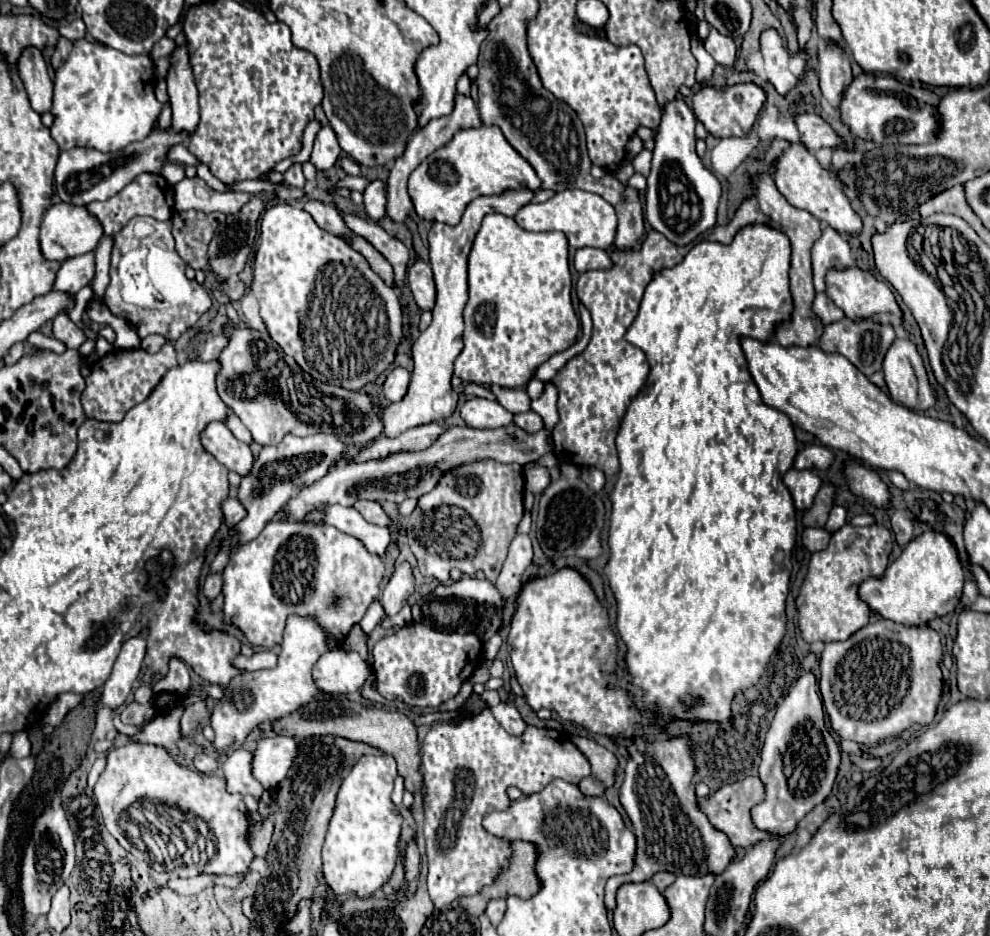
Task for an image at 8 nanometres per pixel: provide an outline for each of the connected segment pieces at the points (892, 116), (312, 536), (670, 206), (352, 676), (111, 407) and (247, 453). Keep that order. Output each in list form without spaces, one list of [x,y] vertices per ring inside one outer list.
[[[861,73],[845,89],[841,105],[839,105],[839,115],[841,115],[841,121],[851,129],[853,135],[867,139],[867,141],[875,141],[881,145],[885,143],[931,143],[939,129],[939,121],[935,117],[937,105],[939,105],[939,97],[927,89],[913,87],[909,83],[901,83],[895,77]]]
[[[273,519],[265,525],[257,539],[243,543],[231,557],[223,571],[223,595],[225,595],[225,623],[237,625],[251,645],[271,649],[281,643],[285,619],[289,615],[313,615],[331,639],[343,637],[355,623],[359,623],[367,607],[379,597],[379,585],[385,575],[385,567],[379,555],[371,555],[363,543],[351,535],[343,535],[335,527],[319,523],[293,523]]]
[[[675,99],[665,105],[659,133],[655,135],[653,163],[645,191],[645,217],[649,225],[671,239],[671,243],[687,247],[715,227],[719,199],[721,185],[717,177],[695,153],[695,115],[683,99]]]
[[[327,651],[313,669],[317,687],[325,693],[355,693],[367,681],[369,669],[355,651]]]
[[[169,341],[155,355],[143,349],[113,349],[91,369],[89,377],[85,377],[85,389],[81,395],[83,413],[89,419],[119,423],[131,407],[149,397],[149,393],[157,387],[167,369],[175,365],[177,365],[177,353]]]
[[[209,423],[201,433],[201,443],[229,471],[235,471],[241,477],[247,477],[251,473],[255,457],[249,445],[235,439],[225,423]]]

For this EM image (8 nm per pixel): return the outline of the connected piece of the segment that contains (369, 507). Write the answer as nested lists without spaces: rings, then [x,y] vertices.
[[[355,501],[353,507],[369,521],[369,523],[375,523],[375,525],[381,525],[385,527],[389,523],[389,517],[387,513],[381,509],[381,505],[377,505],[375,501]]]

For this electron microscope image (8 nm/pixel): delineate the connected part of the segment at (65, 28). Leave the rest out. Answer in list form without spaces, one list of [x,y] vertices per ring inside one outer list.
[[[75,19],[75,21],[71,21],[69,25],[59,25],[57,31],[59,31],[63,37],[67,37],[67,39],[77,41],[77,39],[81,39],[81,37],[85,35],[85,23],[83,23],[81,19]]]

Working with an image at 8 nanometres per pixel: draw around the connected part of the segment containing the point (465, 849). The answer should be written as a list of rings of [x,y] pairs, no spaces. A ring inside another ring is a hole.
[[[481,711],[479,715],[465,717],[461,723],[435,723],[423,743],[421,743],[421,773],[425,781],[425,795],[423,795],[423,835],[427,845],[427,861],[429,861],[429,875],[427,875],[427,889],[431,901],[437,909],[449,905],[457,897],[475,895],[483,885],[495,881],[497,873],[507,867],[509,857],[509,841],[489,835],[481,819],[487,811],[507,809],[509,797],[507,787],[517,787],[523,794],[532,795],[544,789],[553,779],[563,779],[567,783],[579,783],[583,777],[589,775],[589,763],[583,753],[569,741],[569,737],[561,731],[553,729],[537,729],[527,727],[521,735],[507,733],[491,711]]]

